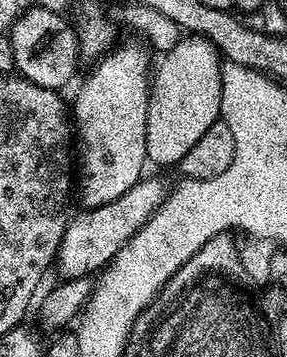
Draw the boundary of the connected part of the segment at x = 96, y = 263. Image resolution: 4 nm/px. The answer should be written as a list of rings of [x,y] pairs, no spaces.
[[[143,177],[134,187],[127,189],[123,197],[107,205],[82,210],[82,215],[74,214],[70,218],[69,226],[65,228],[63,241],[57,250],[55,267],[56,270],[61,270],[60,278],[78,279],[108,267],[119,253],[119,249],[123,249],[123,245],[131,241],[134,233],[153,216],[153,212],[160,209],[166,194],[167,186],[165,187],[163,180]]]

